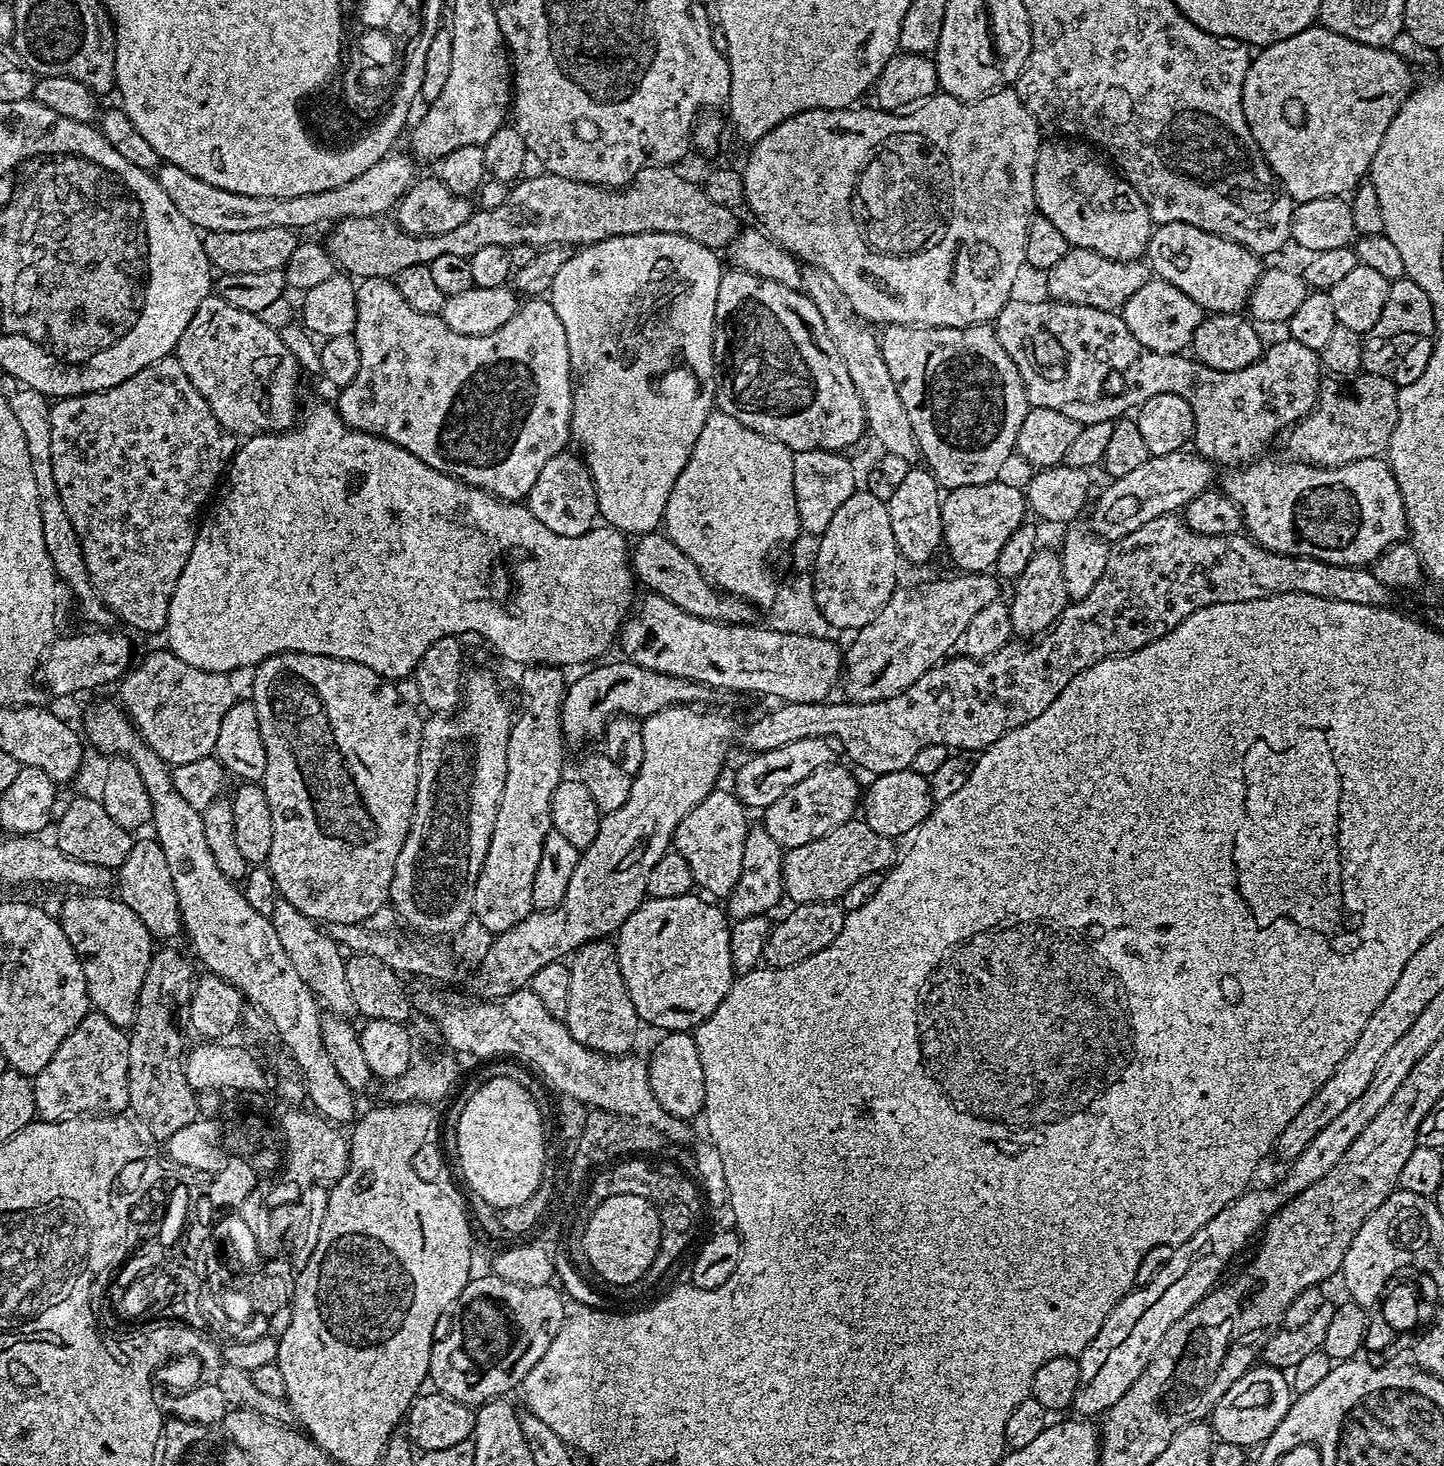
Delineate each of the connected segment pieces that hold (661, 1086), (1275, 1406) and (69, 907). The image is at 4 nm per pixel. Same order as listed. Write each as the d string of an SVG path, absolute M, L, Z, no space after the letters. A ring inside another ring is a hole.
M665 1032L659 1038L652 1053L646 1056L650 1090L654 1090L654 1098L658 1098L662 1110L685 1122L691 1121L691 1116L699 1117L703 1113L706 1098L704 1060L698 1058L695 1035L692 1032Z
M1254 1366L1246 1374L1242 1374L1242 1378L1238 1378L1238 1382L1234 1382L1234 1386L1230 1386L1230 1390L1226 1390L1226 1394L1222 1394L1222 1398L1218 1398L1218 1402L1212 1407L1210 1427L1215 1439L1234 1442L1246 1450L1251 1449L1251 1444L1263 1445L1264 1441L1270 1438L1270 1434L1274 1434L1278 1422L1282 1422L1286 1418L1293 1399L1294 1393L1289 1377L1281 1369Z
M68 895L72 896L65 898L58 911L58 919L66 938L70 938L70 946L74 946L78 958L84 963L91 1007L110 1018L114 1026L131 1029L142 981L146 978L146 970L150 970L154 937L150 930L146 930L142 918L138 918L138 914L134 914L134 910L115 895Z

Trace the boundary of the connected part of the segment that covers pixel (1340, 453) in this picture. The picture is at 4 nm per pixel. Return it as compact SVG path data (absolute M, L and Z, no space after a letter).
M1369 372L1357 375L1351 384L1352 389L1349 392L1340 392L1336 384L1321 383L1320 399L1316 401L1311 412L1287 429L1288 452L1293 461L1314 464L1318 468L1337 468L1350 462L1358 462L1362 458L1383 457L1387 453L1390 434L1394 434L1394 426L1398 426L1400 388L1394 382L1390 382L1390 378L1382 378Z

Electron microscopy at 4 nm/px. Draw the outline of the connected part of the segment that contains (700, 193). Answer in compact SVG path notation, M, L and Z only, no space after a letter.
M651 164L638 170L629 184L618 189L551 174L521 179L509 187L506 202L494 206L494 210L477 207L462 226L447 234L415 236L402 230L395 219L387 215L346 218L331 225L326 247L337 269L353 278L394 278L409 266L429 265L434 258L443 258L446 254L468 258L485 246L506 249L519 244L587 246L619 236L651 232L682 234L707 248L725 249L740 233L742 221L736 217L739 215L731 208L710 202L699 183L691 184L676 171L672 166Z

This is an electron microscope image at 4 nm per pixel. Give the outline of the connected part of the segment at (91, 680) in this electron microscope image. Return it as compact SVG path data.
M88 630L81 636L64 636L52 641L47 654L40 662L38 680L56 696L72 696L99 684L115 685L132 667L132 644L119 630Z

